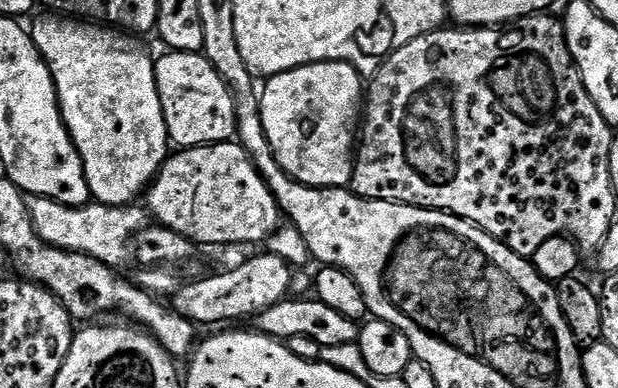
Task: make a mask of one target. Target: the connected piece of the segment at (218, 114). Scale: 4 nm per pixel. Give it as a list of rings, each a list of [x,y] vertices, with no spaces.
[[[172,51],[155,59],[155,80],[161,97],[161,109],[165,113],[167,138],[176,148],[208,147],[210,143],[230,143],[236,138],[235,99],[227,83],[206,55],[194,51]]]

